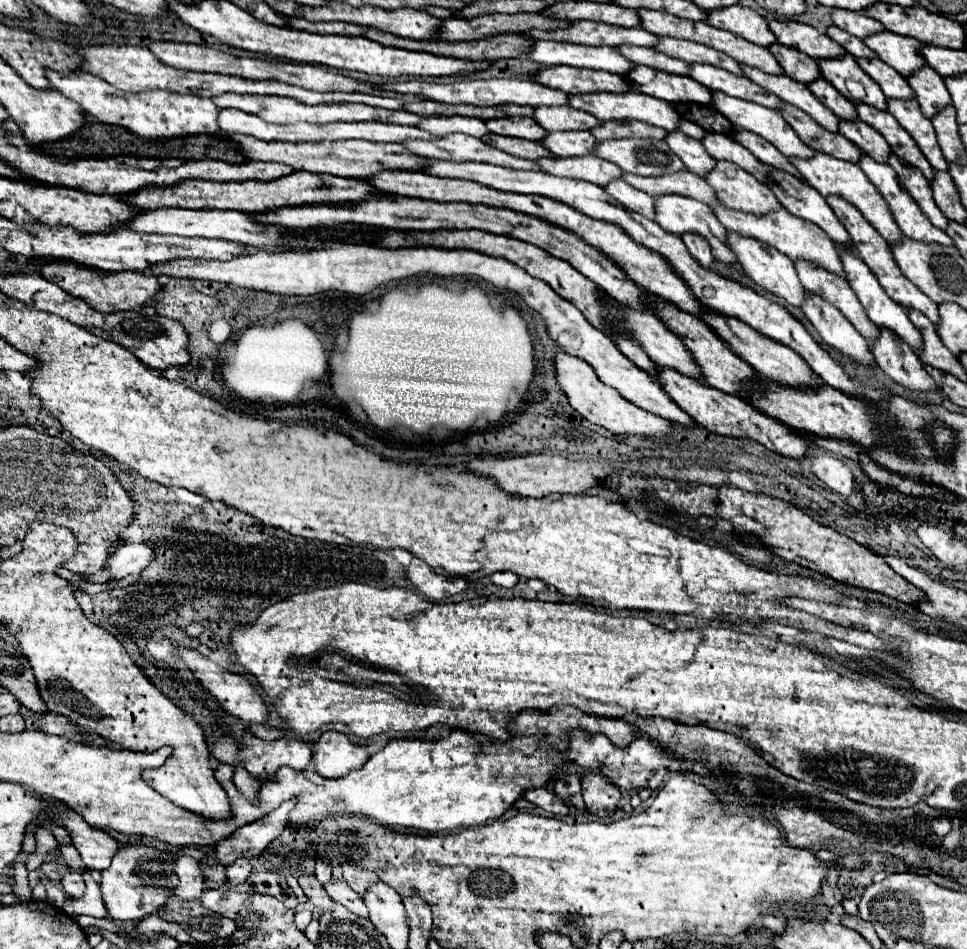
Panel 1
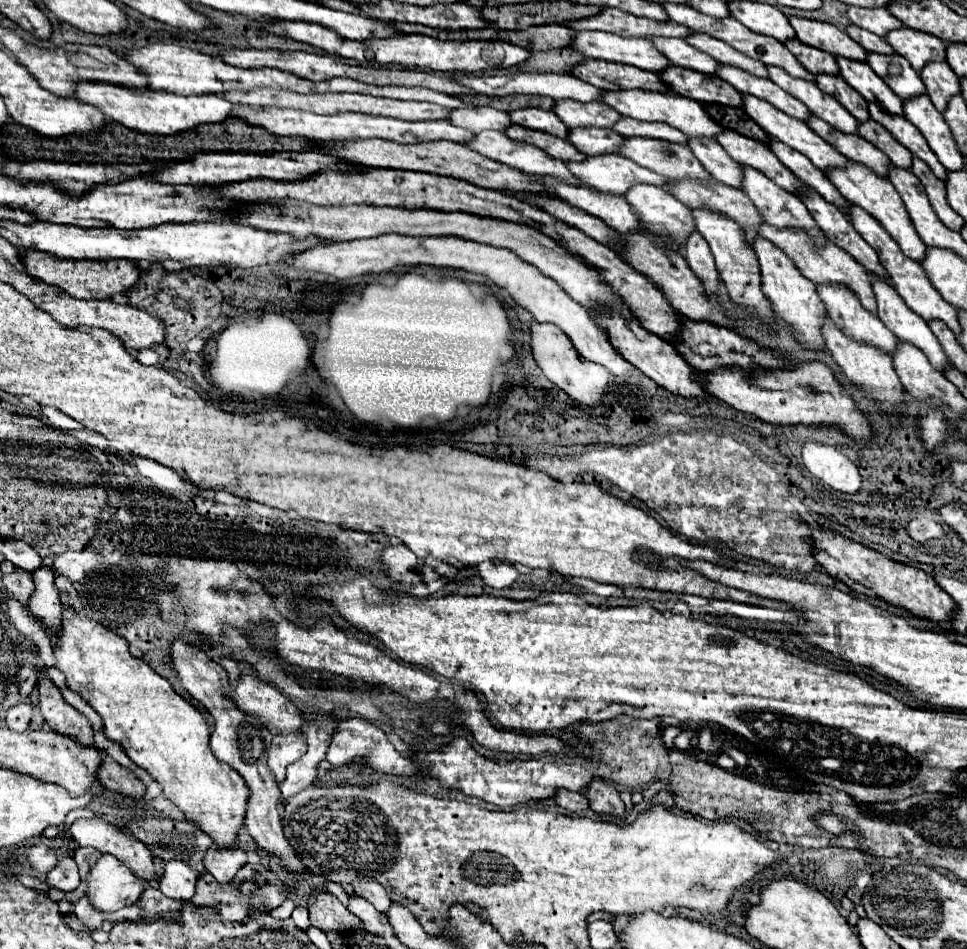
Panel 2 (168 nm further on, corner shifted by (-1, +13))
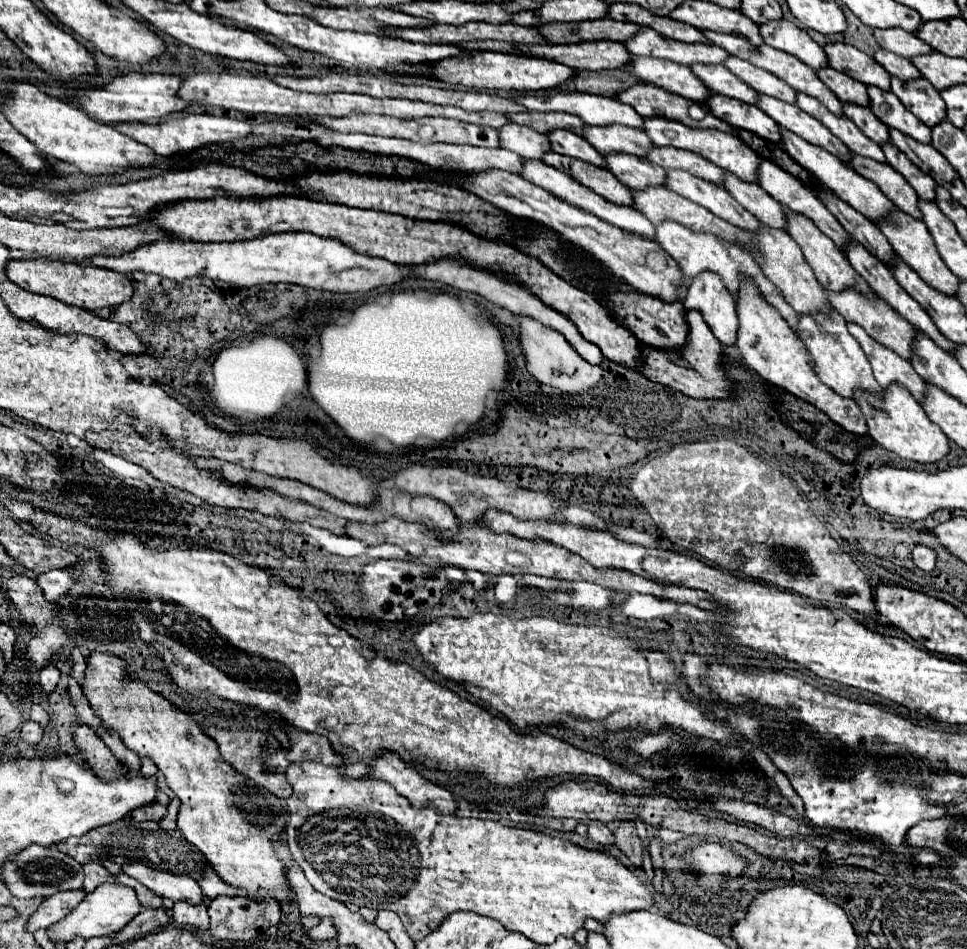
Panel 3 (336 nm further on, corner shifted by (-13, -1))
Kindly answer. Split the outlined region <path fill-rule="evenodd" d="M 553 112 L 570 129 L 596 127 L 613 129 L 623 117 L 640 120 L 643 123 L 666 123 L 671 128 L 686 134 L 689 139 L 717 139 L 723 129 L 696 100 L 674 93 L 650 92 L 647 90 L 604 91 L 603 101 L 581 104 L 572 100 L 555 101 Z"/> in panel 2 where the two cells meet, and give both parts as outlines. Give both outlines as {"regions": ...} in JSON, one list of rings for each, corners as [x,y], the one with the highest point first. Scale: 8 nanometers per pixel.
{"regions":[[[[647,90],[604,91],[603,101],[617,110],[623,117],[640,120],[643,123],[666,123],[671,128],[686,134],[689,139],[717,139],[723,129],[696,100],[674,93],[650,92]]],[[[572,100],[555,101],[553,112],[570,129],[596,127],[613,129],[613,126],[623,119],[614,108],[604,101],[581,104]]]]}

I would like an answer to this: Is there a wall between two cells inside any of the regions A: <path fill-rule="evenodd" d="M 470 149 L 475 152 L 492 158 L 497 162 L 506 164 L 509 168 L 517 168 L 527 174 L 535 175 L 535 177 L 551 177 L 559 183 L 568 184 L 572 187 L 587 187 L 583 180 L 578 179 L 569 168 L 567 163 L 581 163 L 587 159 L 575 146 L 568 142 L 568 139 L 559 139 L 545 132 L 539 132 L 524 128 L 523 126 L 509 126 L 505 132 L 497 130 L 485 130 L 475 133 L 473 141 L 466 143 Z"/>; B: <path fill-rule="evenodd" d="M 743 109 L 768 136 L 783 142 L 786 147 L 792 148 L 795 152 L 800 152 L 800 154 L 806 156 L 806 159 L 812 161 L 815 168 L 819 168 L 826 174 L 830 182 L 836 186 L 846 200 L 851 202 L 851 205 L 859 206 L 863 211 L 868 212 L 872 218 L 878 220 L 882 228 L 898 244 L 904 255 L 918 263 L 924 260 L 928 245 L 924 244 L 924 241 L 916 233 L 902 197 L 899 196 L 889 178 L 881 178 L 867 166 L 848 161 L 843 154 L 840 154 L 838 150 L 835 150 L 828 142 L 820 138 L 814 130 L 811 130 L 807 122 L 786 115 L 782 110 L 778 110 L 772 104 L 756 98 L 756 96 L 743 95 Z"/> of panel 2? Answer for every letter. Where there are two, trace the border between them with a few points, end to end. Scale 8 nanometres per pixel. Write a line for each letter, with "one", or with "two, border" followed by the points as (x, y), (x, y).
A: two, border (504, 132), (512, 139), (531, 143), (555, 159), (566, 163)
B: two, border (849, 161), (845, 167), (830, 168), (825, 173)

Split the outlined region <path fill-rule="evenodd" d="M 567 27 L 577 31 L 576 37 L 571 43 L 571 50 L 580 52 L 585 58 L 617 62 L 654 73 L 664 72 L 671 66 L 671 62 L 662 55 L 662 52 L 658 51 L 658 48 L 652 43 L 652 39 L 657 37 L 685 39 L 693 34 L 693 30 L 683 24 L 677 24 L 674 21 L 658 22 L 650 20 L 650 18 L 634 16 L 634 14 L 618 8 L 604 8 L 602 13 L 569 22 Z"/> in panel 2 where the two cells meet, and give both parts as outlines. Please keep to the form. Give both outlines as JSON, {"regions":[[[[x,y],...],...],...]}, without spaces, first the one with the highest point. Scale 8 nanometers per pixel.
{"regions":[[[[604,8],[602,13],[583,20],[569,22],[567,27],[575,31],[602,31],[622,37],[648,38],[674,37],[687,38],[693,30],[674,21],[658,22],[634,16],[618,8]]],[[[577,31],[571,50],[580,52],[587,59],[617,62],[654,73],[664,72],[671,66],[670,60],[648,38],[622,37],[602,31]]]]}

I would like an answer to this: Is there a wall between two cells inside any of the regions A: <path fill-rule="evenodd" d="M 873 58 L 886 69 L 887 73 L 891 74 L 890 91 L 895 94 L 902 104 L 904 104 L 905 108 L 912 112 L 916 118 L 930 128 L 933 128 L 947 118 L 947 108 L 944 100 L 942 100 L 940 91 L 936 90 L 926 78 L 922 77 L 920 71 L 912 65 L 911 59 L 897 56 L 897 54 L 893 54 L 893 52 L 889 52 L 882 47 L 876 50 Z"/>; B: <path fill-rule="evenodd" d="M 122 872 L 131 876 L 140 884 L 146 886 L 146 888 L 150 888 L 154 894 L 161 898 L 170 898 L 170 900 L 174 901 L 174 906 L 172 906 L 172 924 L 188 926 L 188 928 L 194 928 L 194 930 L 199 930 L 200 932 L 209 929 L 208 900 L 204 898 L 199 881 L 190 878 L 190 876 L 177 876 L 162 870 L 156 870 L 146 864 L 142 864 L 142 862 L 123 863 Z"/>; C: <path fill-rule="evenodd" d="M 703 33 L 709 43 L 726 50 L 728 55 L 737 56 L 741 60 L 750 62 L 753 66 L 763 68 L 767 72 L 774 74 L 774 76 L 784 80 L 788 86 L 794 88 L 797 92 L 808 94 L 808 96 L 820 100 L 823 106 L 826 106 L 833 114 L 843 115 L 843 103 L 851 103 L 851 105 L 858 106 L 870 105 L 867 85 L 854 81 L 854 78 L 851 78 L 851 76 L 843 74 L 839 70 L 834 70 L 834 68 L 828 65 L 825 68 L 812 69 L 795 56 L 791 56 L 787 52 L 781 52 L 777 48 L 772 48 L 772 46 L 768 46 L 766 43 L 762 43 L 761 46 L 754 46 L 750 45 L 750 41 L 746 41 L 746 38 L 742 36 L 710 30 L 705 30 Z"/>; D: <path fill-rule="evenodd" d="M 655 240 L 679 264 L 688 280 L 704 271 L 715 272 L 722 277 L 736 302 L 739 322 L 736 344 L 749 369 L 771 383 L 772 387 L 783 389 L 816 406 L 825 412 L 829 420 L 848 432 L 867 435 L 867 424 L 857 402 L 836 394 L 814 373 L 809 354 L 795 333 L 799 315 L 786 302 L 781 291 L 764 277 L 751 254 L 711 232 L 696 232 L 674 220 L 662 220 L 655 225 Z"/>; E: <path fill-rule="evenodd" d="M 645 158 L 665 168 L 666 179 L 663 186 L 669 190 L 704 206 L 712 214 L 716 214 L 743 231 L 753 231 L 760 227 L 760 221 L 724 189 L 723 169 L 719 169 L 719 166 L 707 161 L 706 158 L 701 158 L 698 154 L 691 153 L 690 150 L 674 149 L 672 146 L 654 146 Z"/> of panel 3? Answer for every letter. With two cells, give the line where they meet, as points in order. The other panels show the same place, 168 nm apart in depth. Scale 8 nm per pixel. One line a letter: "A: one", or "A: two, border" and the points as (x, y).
A: two, border (891, 77), (897, 76), (902, 80), (921, 77)
B: two, border (205, 899), (197, 903), (181, 899), (174, 901)
C: two, border (815, 69), (815, 75), (843, 102)
D: two, border (735, 299), (738, 275), (740, 273), (746, 274), (752, 279), (761, 295), (794, 329)
E: two, border (665, 169), (685, 169), (697, 177), (703, 177), (707, 181), (722, 185)

